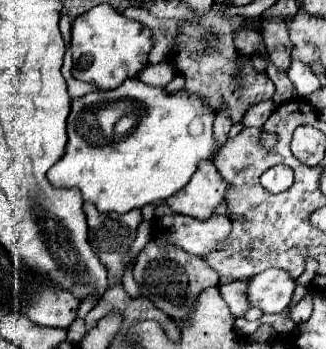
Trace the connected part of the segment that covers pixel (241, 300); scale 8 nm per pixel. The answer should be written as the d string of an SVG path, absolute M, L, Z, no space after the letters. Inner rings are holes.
M231 281L219 287L223 299L227 301L233 317L243 317L251 307L247 299L247 281Z

